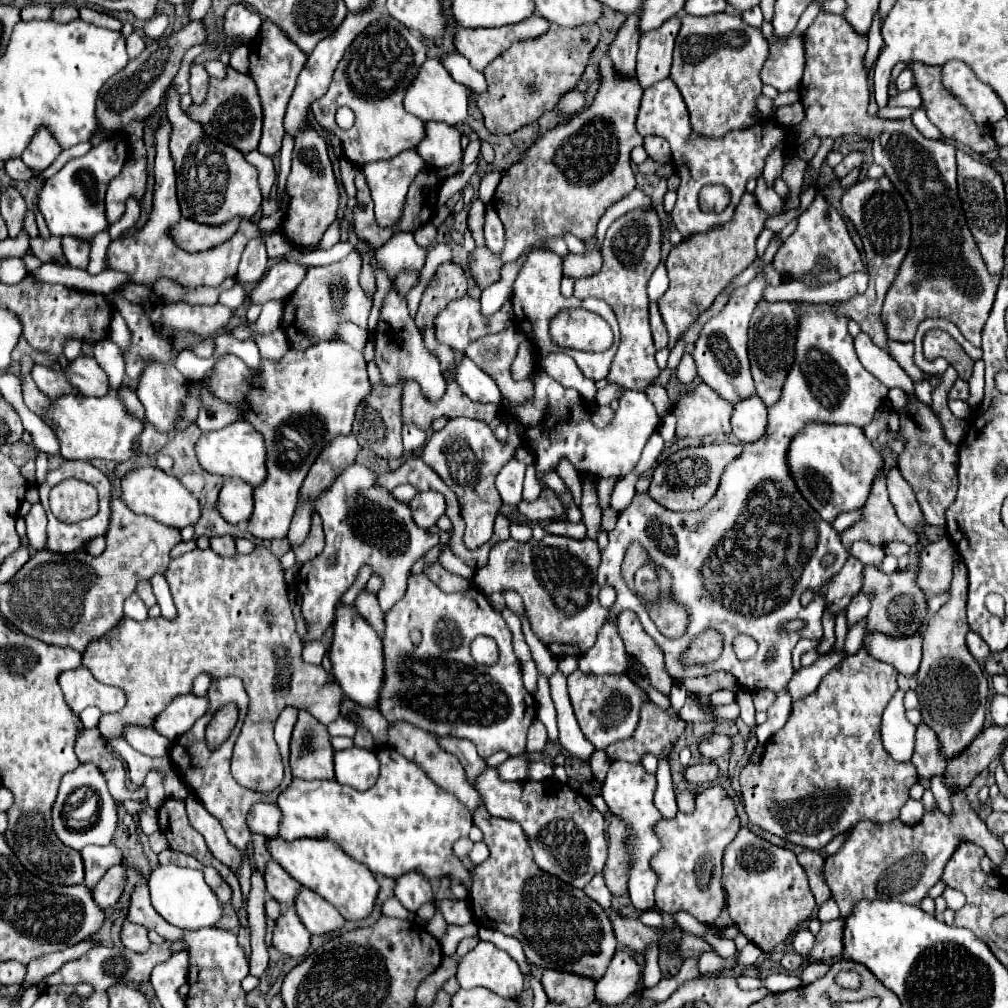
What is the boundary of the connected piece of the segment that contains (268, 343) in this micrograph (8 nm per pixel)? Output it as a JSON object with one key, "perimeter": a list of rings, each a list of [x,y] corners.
{"perimeter":[[[277,328],[269,334],[255,334],[253,336],[255,344],[259,346],[259,352],[263,358],[271,358],[271,360],[279,360],[287,348],[291,348],[289,338],[285,336],[283,328]]]}

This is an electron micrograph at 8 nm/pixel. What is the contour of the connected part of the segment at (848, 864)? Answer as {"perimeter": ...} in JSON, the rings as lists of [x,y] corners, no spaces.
{"perimeter":[[[951,790],[951,814],[943,814],[935,804],[915,826],[905,826],[899,818],[887,824],[869,820],[855,824],[841,850],[825,858],[825,880],[841,916],[847,916],[859,898],[919,904],[939,882],[945,864],[955,854],[961,840],[981,846],[995,866],[1001,864],[1005,846],[987,830],[985,822],[971,808],[965,790]]]}

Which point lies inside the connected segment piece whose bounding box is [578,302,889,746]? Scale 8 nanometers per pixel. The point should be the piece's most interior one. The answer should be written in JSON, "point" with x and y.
{"point":[720,585]}

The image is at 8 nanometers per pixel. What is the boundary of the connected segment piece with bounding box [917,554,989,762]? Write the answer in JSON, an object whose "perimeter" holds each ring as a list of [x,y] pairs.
{"perimeter":[[[955,554],[955,574],[949,588],[949,600],[941,610],[927,622],[923,634],[923,662],[917,670],[917,696],[923,722],[937,734],[939,754],[949,762],[959,756],[983,730],[985,706],[989,698],[987,678],[981,664],[971,656],[965,644],[965,634],[969,632],[965,604],[967,604],[967,570]]]}

